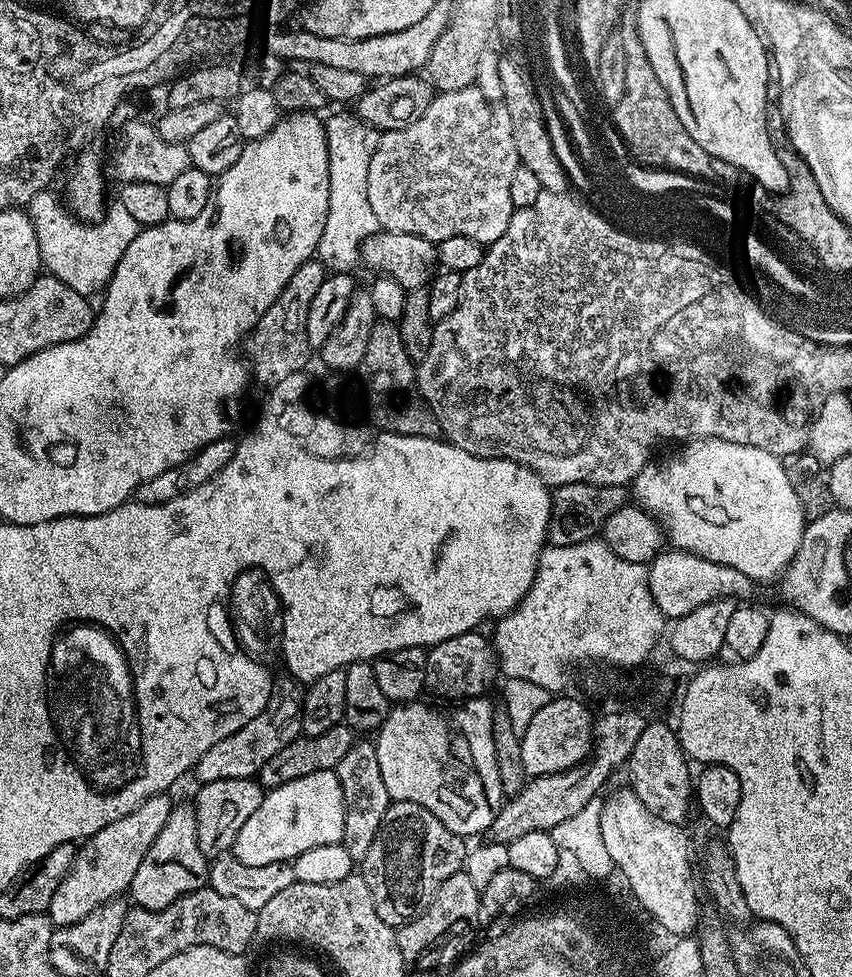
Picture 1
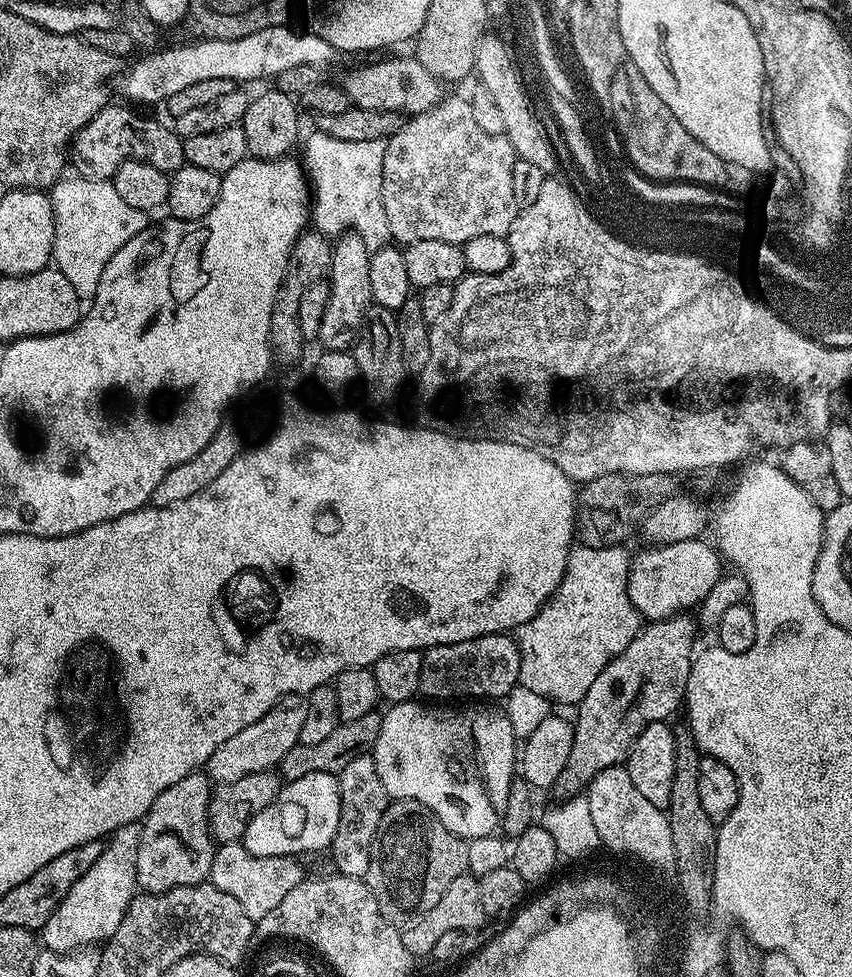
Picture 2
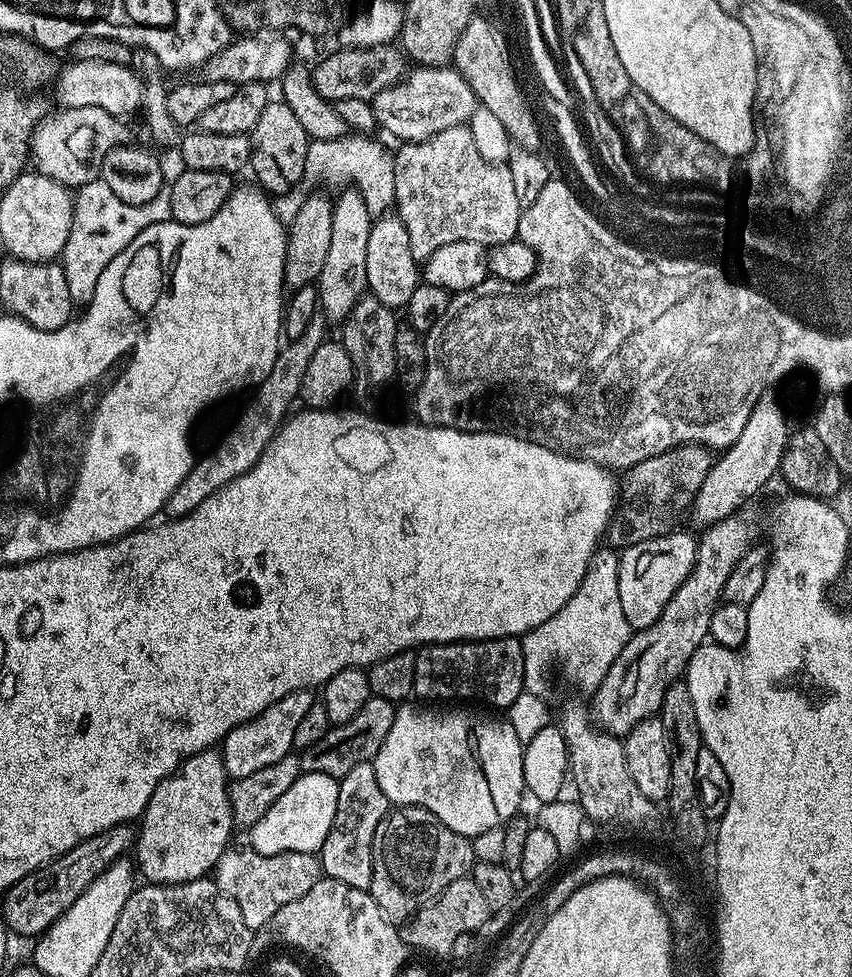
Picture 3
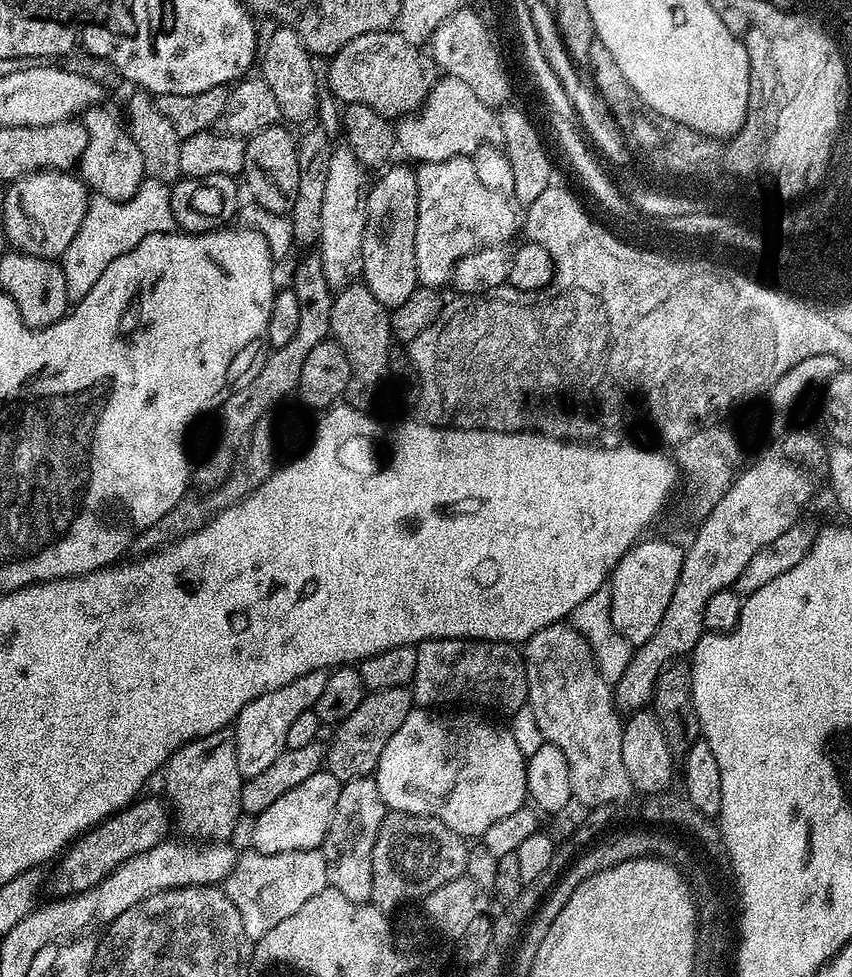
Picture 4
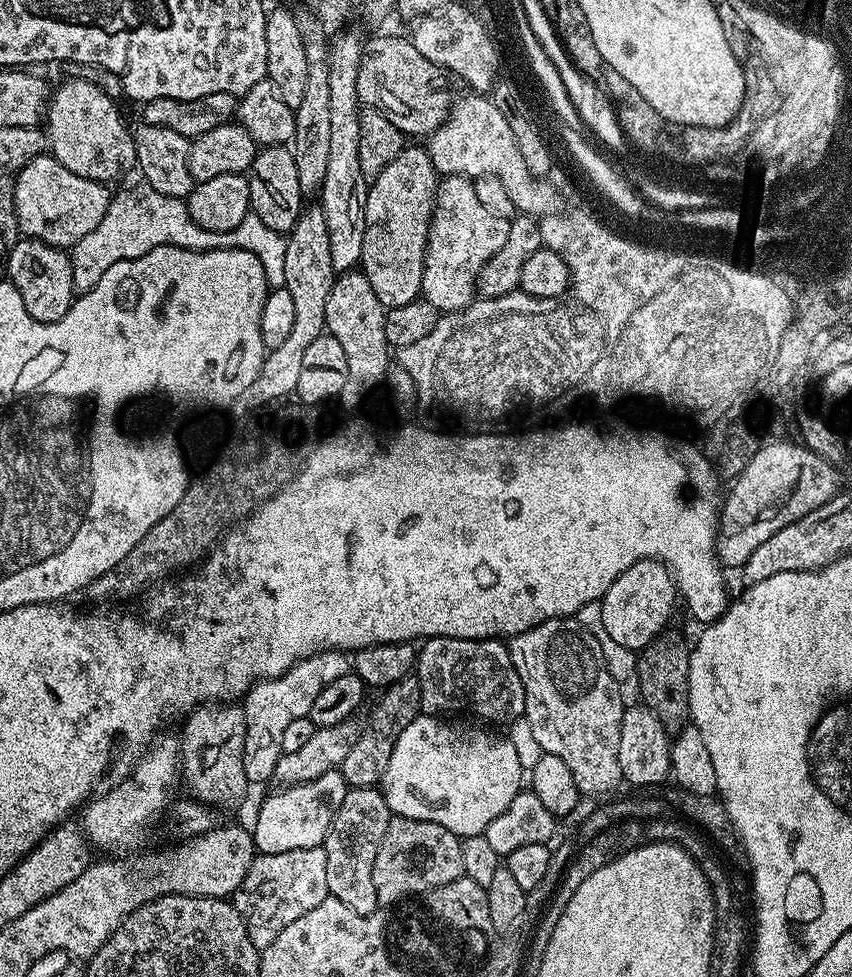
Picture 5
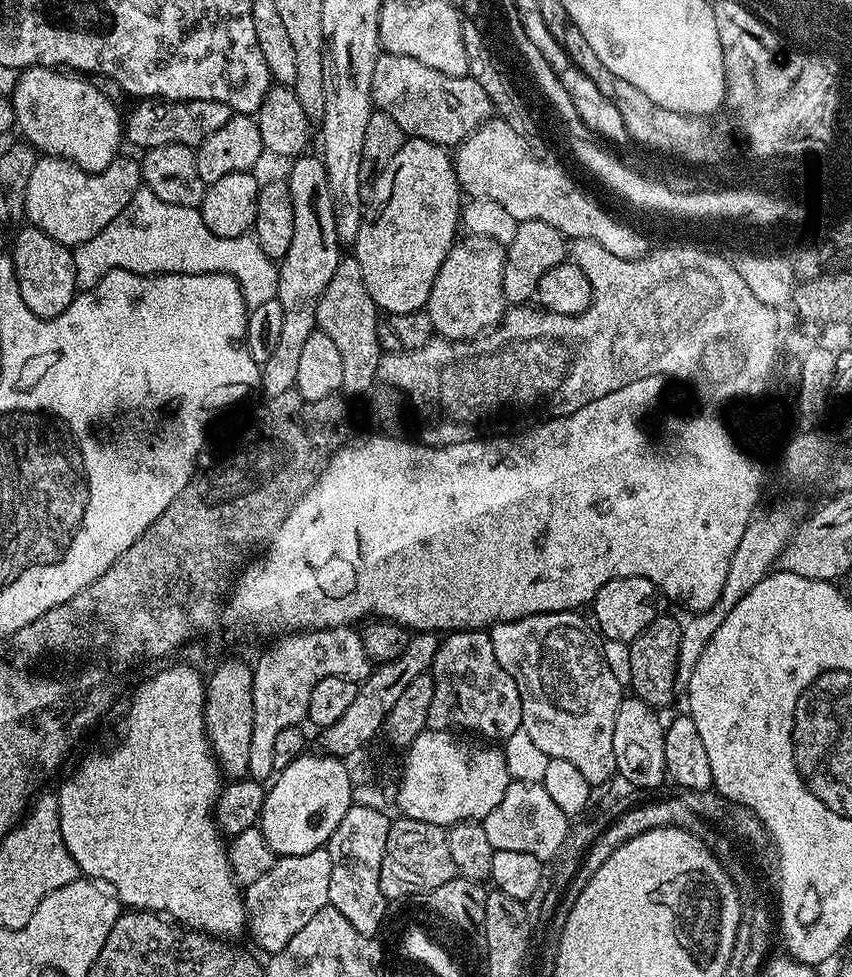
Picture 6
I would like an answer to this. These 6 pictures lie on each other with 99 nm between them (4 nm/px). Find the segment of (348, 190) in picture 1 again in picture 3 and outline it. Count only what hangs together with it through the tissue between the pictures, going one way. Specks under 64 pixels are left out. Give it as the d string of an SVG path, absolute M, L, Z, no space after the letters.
M345 134L333 140L312 140L308 145L305 177L309 181L312 179L316 183L313 185L316 186L329 184L324 185L329 189L340 190L348 185L355 186L373 214L387 213L396 199L394 156L391 151L387 152L378 141L372 139L376 138L368 134Z

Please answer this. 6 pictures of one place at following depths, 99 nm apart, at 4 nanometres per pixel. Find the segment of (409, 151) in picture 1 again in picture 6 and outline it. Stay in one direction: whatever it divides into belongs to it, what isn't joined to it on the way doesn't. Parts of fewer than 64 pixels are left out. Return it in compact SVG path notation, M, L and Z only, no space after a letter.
M493 242L472 243L476 244L453 244L430 290L426 311L432 323L432 330L437 337L446 340L465 342L464 340L478 335L479 332L487 333L495 329L504 319L505 249Z

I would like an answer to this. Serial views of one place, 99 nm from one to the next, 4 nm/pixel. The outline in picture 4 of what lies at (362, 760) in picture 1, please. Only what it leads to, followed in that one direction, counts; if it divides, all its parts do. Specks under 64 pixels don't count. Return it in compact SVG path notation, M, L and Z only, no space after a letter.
M375 775L359 776L341 783L338 802L324 835L322 851L326 858L328 887L338 890L338 894L343 894L345 898L350 898L350 902L367 904L372 899L374 842L378 838L378 830L385 815L386 805L378 790Z

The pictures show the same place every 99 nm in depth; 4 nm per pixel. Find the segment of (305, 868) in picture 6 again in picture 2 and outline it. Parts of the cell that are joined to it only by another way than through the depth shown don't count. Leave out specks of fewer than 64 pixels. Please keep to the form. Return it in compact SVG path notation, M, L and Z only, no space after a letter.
M243 843L220 844L210 866L210 883L218 890L226 890L241 904L253 922L258 922L306 878L301 861L294 856L259 856L250 854Z

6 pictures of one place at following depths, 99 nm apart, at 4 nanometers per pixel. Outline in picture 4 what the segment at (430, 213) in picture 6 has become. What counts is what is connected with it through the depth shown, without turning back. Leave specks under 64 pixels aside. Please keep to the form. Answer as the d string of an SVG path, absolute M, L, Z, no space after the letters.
M407 163L385 167L379 173L380 181L373 183L368 189L368 221L366 234L362 238L362 283L389 310L398 307L418 286L416 279L416 259L414 258L414 234L418 226L418 182L416 173Z

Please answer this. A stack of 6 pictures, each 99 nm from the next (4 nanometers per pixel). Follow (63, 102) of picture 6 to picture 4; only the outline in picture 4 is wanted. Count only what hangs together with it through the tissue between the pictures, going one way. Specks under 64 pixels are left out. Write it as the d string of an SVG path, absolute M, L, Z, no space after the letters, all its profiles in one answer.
M93 106L83 113L82 123L88 132L88 145L82 154L78 165L78 175L89 189L96 196L105 196L108 200L128 200L137 192L146 179L146 173L143 166L143 156L138 146L135 145L134 138L129 129L119 124L110 113L104 109L104 106Z

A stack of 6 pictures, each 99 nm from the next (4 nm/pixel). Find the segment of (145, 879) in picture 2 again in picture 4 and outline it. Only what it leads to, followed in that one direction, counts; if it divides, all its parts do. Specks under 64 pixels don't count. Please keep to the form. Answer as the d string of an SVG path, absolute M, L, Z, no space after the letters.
M231 727L220 732L198 736L188 744L184 744L173 754L162 769L164 776L164 792L167 803L174 813L174 824L185 832L185 837L199 838L204 842L224 842L236 828L236 823L242 817L240 799L245 777L238 770L238 750L236 749L236 734Z

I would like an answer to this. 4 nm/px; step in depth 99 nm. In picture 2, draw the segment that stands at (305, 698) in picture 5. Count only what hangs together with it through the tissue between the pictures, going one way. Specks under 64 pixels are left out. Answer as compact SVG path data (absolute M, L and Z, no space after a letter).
M284 696L258 722L250 722L246 730L238 730L234 738L222 742L214 754L210 754L206 765L206 774L213 785L219 786L238 782L238 778L246 778L246 774L258 774L275 769L295 744L300 743L302 722L306 718L307 699L302 696Z

